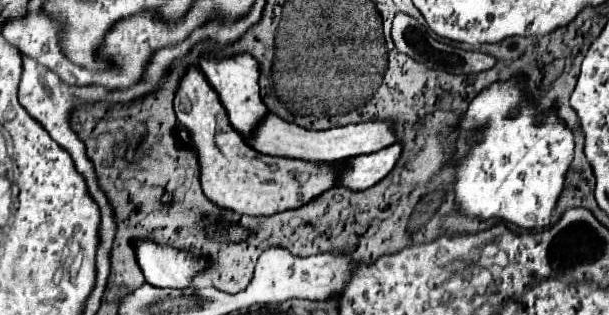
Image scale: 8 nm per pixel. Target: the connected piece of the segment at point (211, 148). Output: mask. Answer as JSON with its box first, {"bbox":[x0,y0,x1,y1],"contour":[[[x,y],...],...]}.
{"bbox":[173,66,343,216],"contour":[[[197,66],[187,68],[175,90],[173,104],[179,124],[189,130],[193,140],[201,166],[201,188],[211,202],[225,210],[247,216],[269,216],[295,210],[339,182],[339,170],[343,162],[331,164],[275,158],[249,148],[241,134],[229,126],[229,118],[221,106],[219,94],[213,90],[213,86],[209,86],[209,80]]]}

